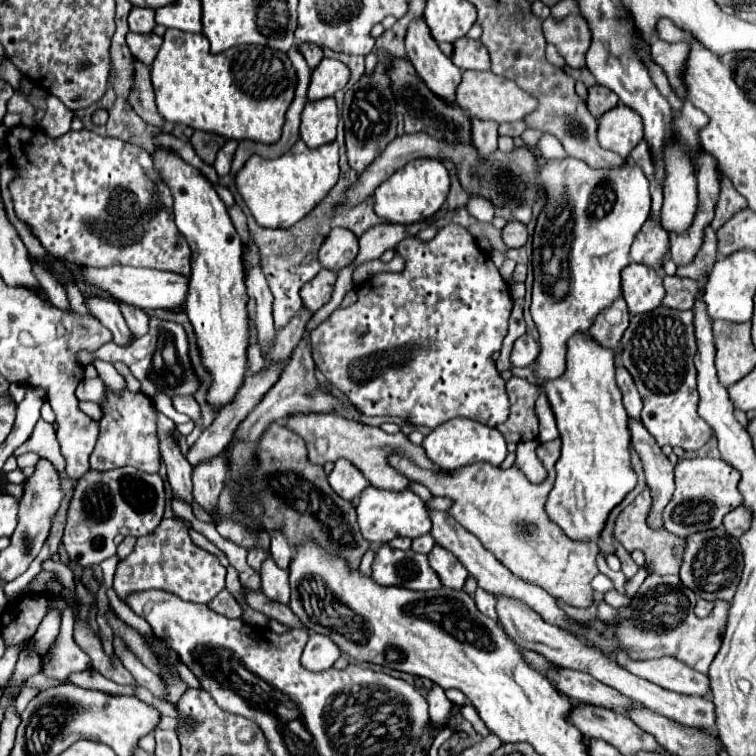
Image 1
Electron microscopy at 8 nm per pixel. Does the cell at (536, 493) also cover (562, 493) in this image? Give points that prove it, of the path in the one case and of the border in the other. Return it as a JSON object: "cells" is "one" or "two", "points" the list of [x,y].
{"cells":"two","points":[[560,454],[555,464],[556,478],[553,489],[549,492],[545,504],[545,512],[565,533]]}

